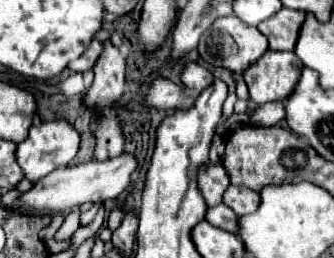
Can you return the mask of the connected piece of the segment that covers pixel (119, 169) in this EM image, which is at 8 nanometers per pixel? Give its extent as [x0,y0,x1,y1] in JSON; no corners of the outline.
[19,155,137,211]

